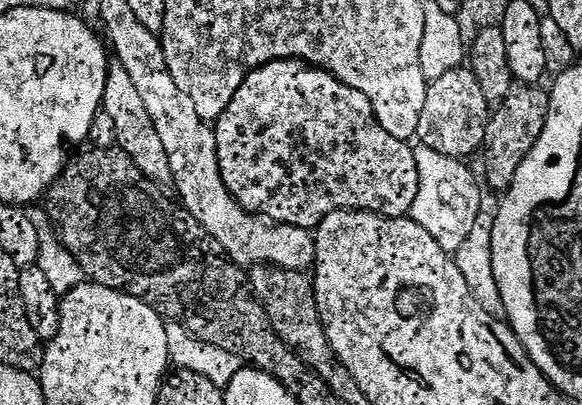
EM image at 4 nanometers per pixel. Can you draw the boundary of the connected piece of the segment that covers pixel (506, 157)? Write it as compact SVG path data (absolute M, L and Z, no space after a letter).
M538 85L515 88L513 93L504 99L490 114L490 122L486 128L486 181L494 189L505 191L514 181L516 171L520 171L520 163L528 159L532 147L540 139L550 115L549 92Z

